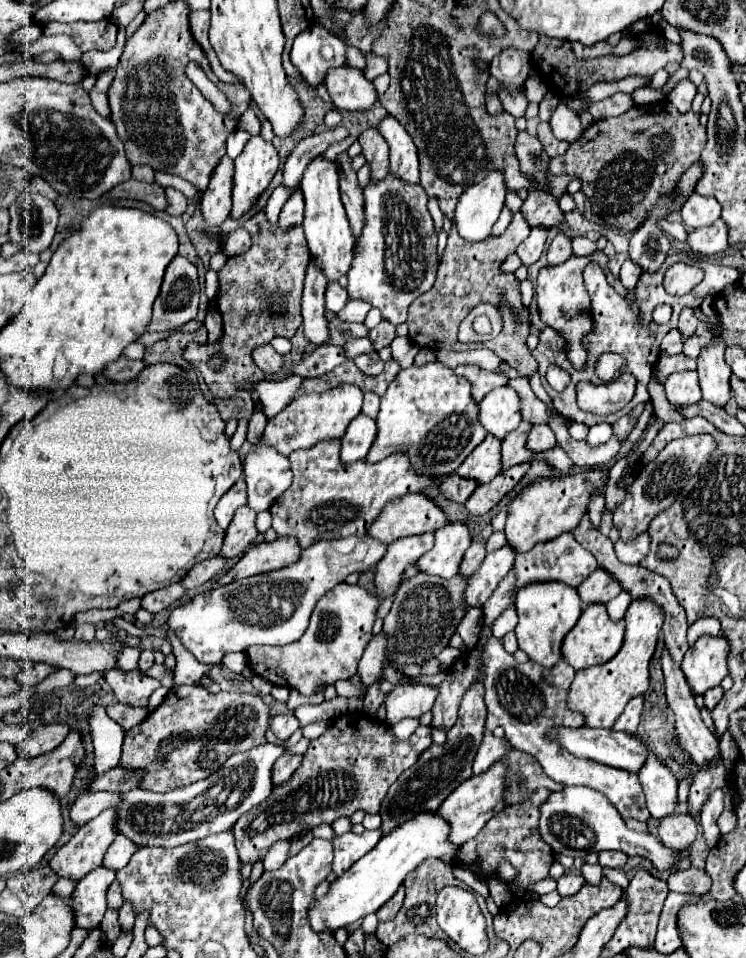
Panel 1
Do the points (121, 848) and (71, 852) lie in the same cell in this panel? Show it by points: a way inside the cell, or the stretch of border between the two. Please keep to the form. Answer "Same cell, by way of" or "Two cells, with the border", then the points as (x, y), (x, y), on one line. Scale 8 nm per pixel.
Two cells, with the border (102, 865), (106, 851), (108, 851), (110, 845), (112, 845), (113, 843), (113, 840), (116, 840), (116, 837), (119, 834)

